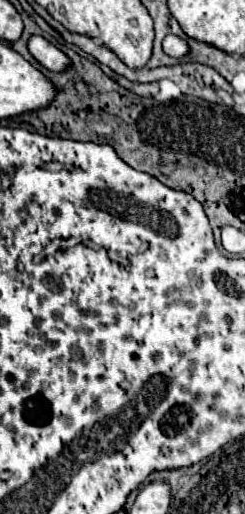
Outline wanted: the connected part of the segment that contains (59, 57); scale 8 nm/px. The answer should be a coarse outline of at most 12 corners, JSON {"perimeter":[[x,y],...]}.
{"perimeter":[[31,36],[31,56],[51,72],[69,66],[69,58],[43,36]]}

